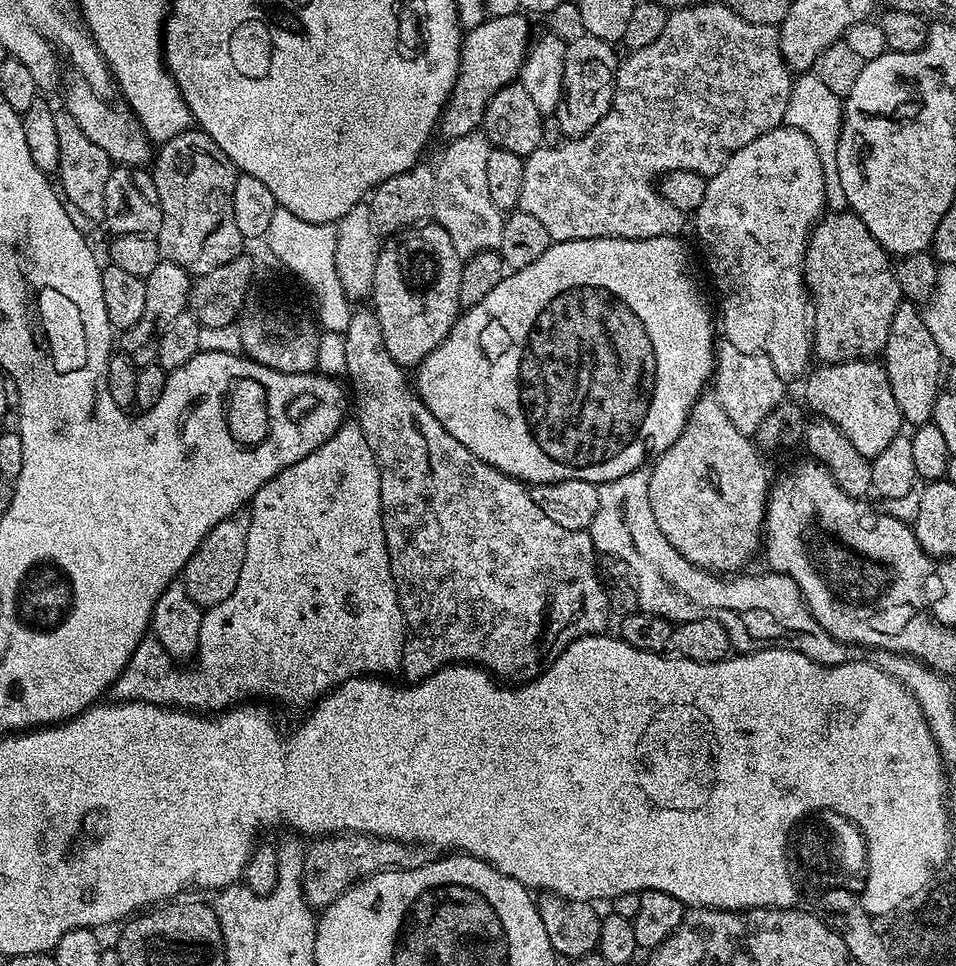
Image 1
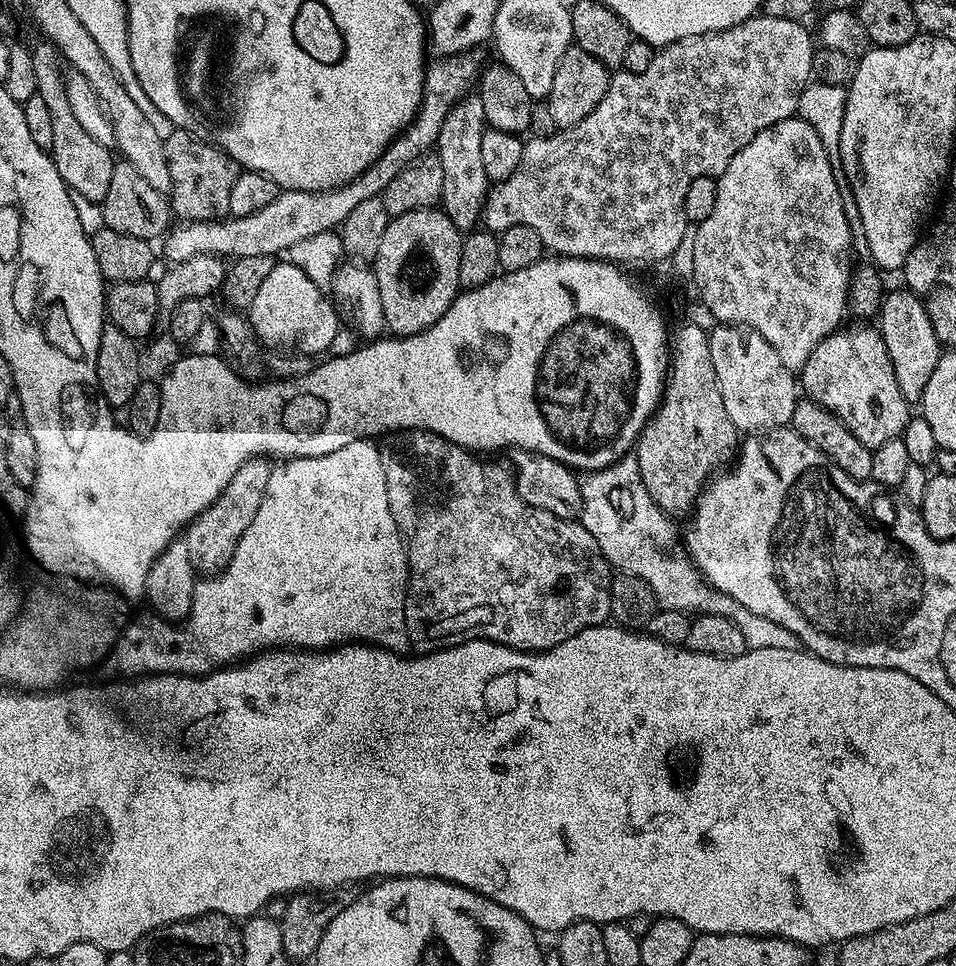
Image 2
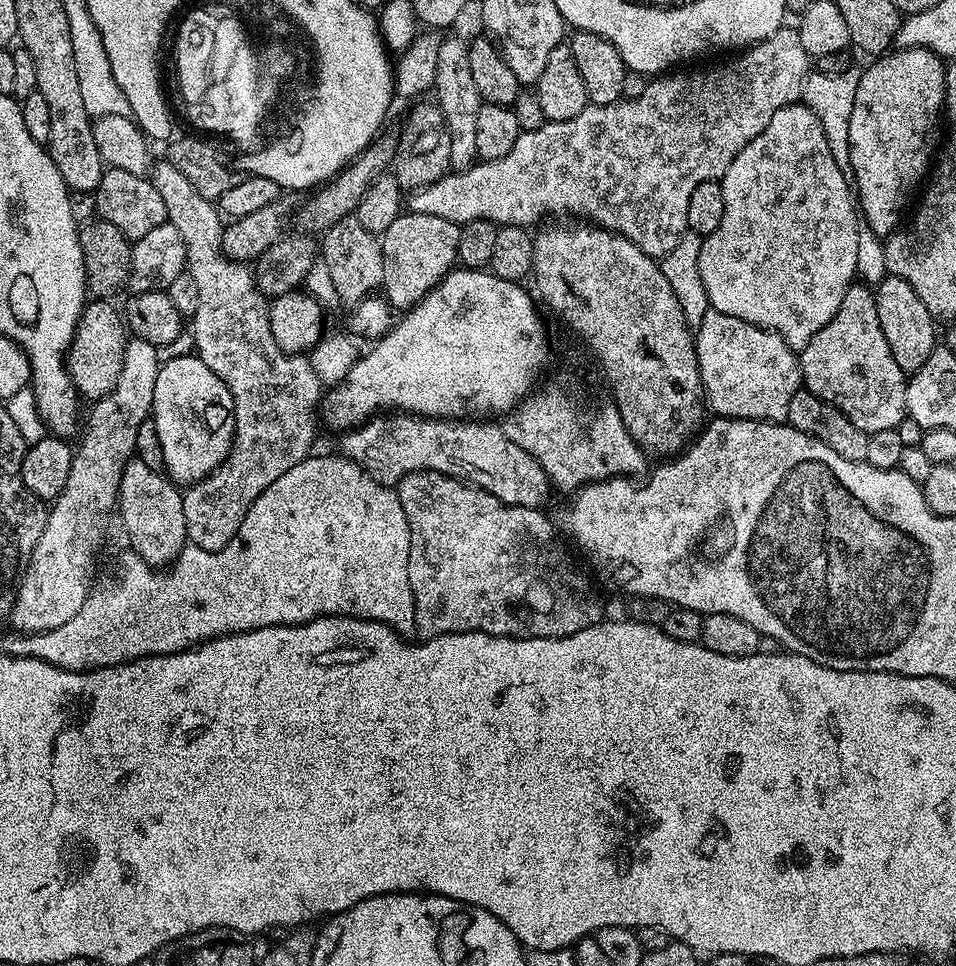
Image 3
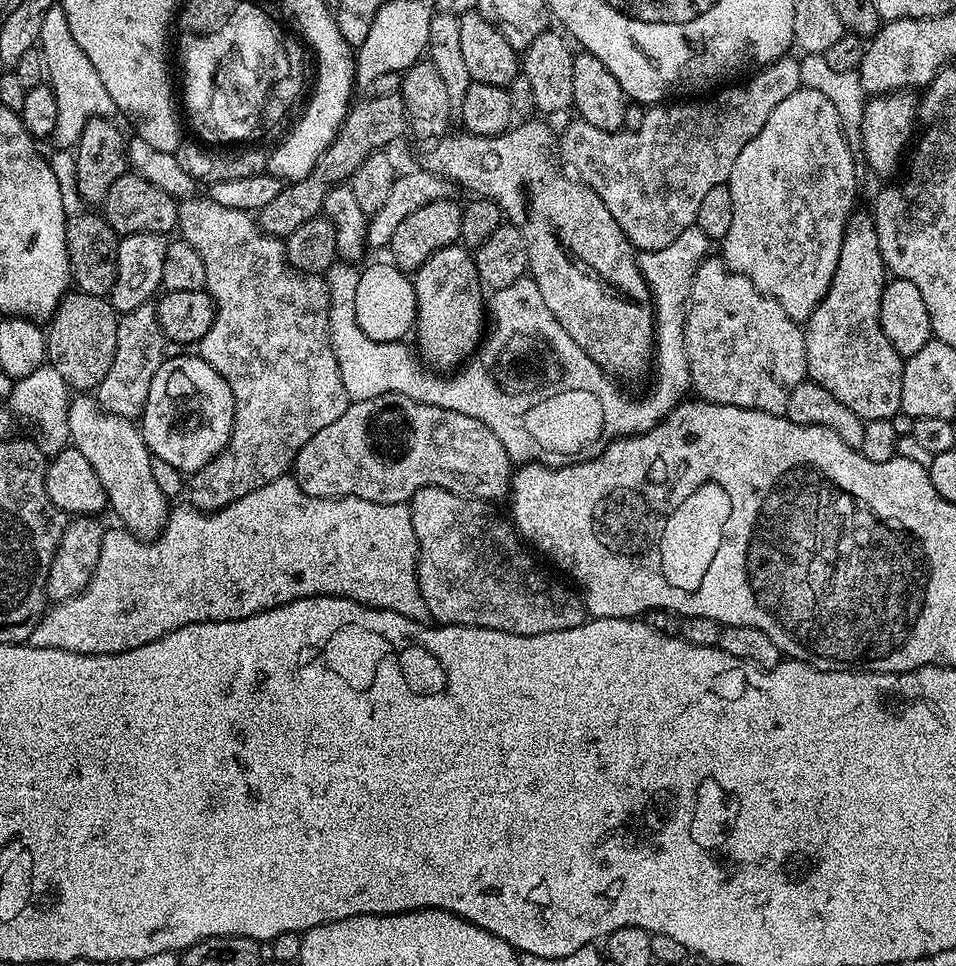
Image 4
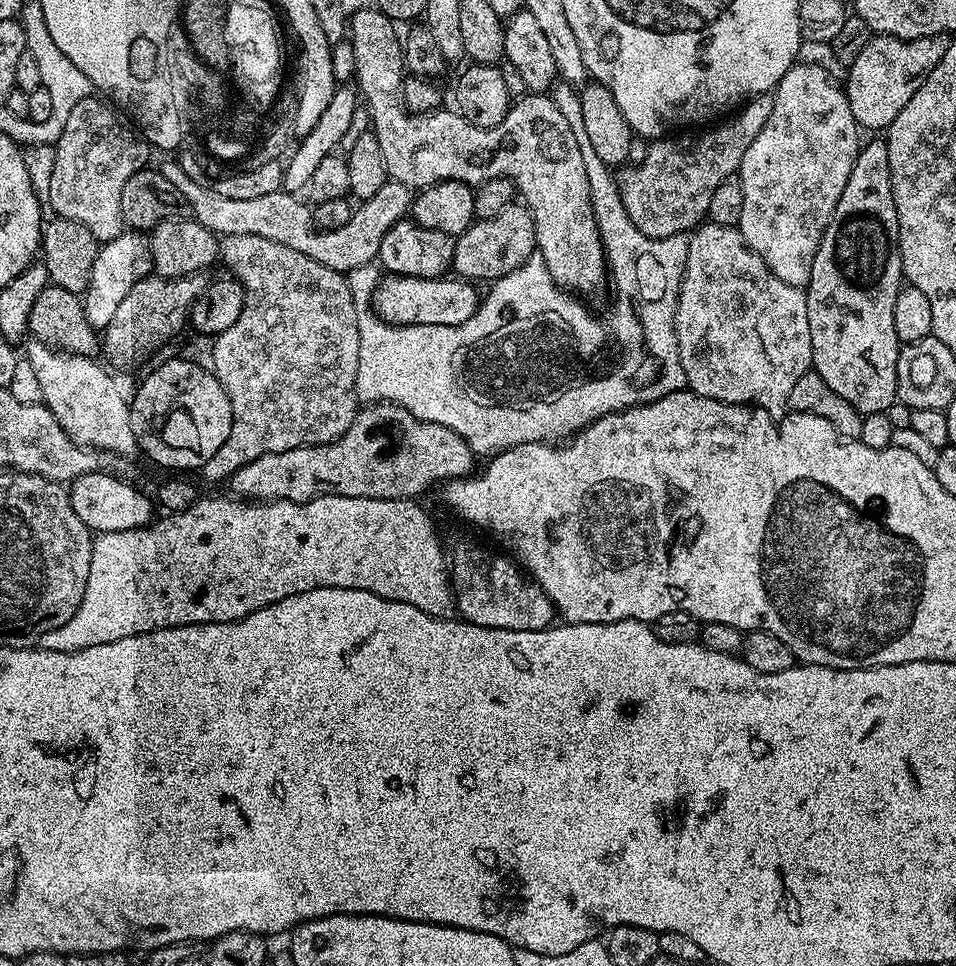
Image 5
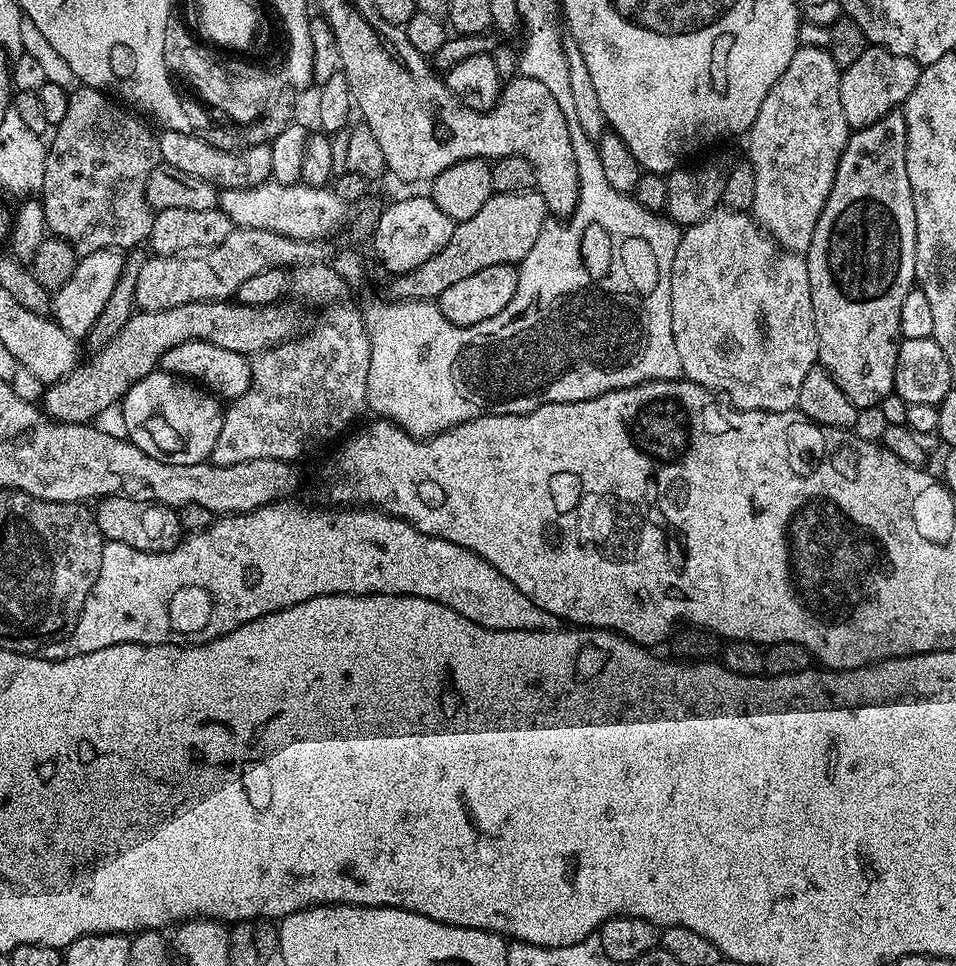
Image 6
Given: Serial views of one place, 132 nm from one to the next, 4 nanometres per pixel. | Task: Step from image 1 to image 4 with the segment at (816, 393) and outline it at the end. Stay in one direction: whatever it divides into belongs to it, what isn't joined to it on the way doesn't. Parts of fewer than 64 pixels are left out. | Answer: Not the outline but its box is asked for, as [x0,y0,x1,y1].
[804,214,904,422]

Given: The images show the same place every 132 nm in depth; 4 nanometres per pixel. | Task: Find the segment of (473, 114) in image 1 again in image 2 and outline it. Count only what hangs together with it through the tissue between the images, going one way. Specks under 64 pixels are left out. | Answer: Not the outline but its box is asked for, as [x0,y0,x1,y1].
[162,54,478,264]

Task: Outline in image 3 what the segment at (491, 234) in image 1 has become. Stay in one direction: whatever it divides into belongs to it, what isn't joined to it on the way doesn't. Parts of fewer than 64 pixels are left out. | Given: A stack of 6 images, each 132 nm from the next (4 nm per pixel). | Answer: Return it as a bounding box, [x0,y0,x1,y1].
[434,35,483,171]

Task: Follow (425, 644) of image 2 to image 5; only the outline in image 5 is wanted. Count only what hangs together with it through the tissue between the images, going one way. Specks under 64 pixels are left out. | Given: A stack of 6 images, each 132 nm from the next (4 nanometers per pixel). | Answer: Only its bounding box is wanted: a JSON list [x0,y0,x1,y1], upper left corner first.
[450,540,558,632]

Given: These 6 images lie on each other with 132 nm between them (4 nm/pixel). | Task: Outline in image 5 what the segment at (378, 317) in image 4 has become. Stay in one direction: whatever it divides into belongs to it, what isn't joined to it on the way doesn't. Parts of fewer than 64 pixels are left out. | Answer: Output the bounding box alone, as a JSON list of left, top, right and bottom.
[372,274,481,326]

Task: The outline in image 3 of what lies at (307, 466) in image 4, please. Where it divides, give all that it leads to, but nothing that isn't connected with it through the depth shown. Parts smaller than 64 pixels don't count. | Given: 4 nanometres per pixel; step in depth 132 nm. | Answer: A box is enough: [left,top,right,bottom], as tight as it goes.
[343,410,550,508]

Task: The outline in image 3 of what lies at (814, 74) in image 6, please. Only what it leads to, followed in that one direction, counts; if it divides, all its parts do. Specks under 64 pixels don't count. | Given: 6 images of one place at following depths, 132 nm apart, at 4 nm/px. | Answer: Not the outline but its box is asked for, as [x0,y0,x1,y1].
[698,102,861,350]

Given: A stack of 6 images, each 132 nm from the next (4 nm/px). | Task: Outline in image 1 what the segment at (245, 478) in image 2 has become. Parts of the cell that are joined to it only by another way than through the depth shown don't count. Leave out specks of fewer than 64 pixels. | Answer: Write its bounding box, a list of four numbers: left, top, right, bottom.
[184,510,251,609]

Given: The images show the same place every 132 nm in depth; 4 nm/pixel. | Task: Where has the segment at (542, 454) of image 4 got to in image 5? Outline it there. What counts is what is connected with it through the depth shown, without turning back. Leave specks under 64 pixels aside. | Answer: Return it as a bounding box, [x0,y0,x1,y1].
[346,82,688,454]

